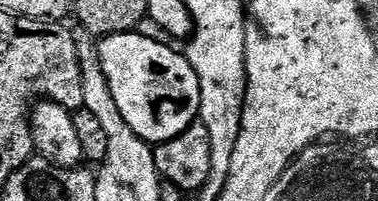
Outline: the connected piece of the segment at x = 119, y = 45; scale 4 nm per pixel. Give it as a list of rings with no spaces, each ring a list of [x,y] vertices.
[[[133,31],[105,36],[97,49],[116,109],[120,109],[136,137],[151,145],[172,141],[199,118],[200,77],[181,50],[174,51],[171,45],[148,40]]]

